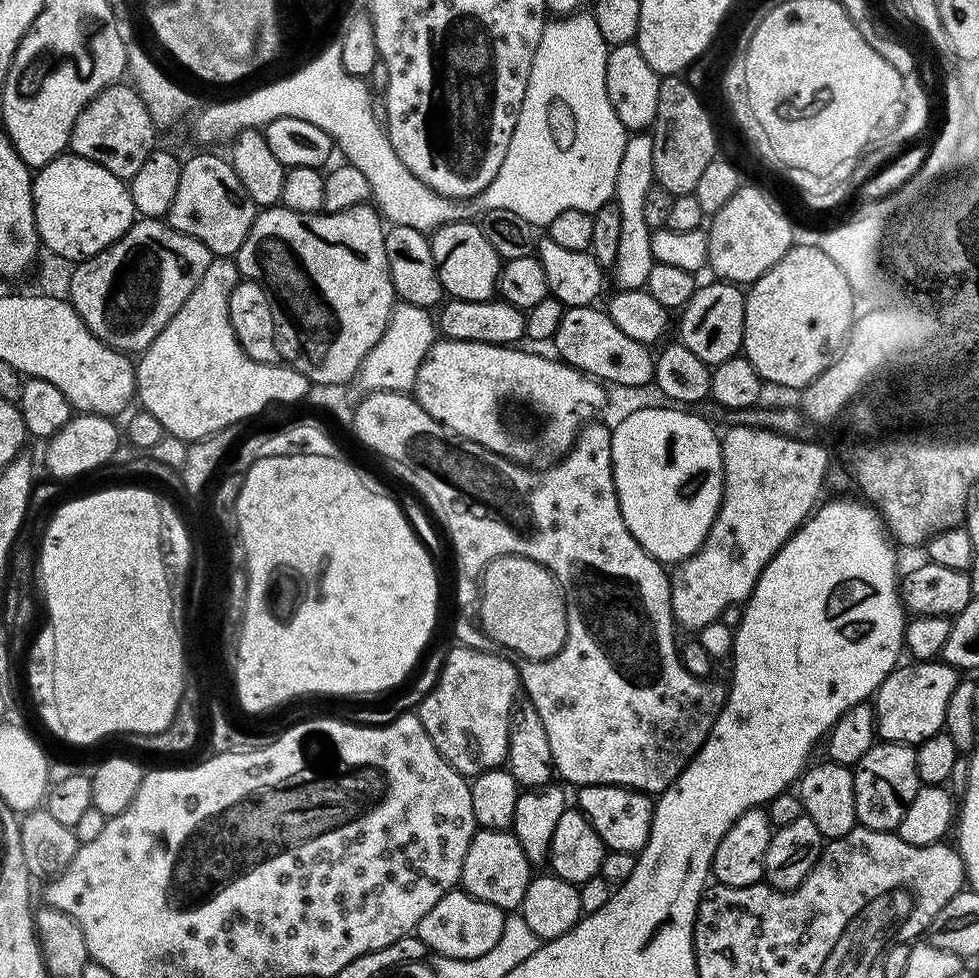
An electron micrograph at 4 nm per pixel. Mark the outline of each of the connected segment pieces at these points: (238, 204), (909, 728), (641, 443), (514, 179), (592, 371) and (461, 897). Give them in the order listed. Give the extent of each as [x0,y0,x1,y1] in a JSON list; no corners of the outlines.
[[166,150,257,258],[875,660,960,746],[612,406,724,566],[478,10,628,226],[554,307,654,388],[414,890,505,958]]

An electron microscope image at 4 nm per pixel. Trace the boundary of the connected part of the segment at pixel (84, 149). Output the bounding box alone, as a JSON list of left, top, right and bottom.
[71,82,158,182]

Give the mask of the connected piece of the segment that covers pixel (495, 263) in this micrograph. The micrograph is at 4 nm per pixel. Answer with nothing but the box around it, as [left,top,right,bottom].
[430,218,502,302]

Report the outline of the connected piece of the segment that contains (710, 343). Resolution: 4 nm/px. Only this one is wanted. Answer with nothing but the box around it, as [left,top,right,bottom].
[679,282,745,366]

